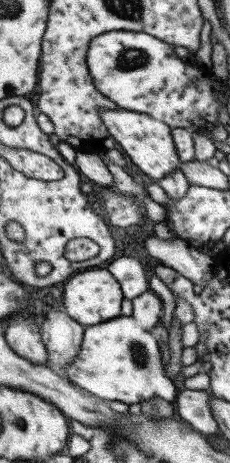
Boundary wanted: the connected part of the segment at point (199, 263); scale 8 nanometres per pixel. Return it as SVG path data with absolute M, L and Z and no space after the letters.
M152 235L145 238L143 245L146 253L160 261L160 265L174 270L192 284L199 284L201 288L214 276L213 258L197 252L194 247L177 237L174 240L160 240Z

